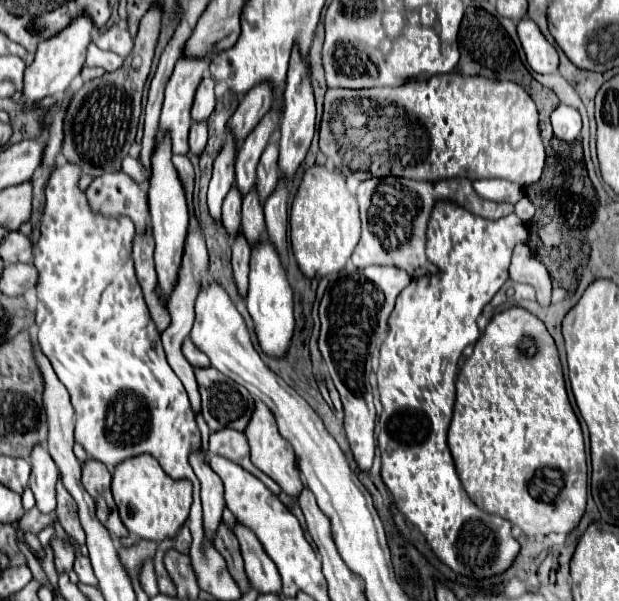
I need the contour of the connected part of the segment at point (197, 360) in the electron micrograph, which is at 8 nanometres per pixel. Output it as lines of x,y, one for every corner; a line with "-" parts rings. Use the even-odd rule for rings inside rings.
185,339
185,343
183,343
183,355
187,357
187,361
189,361
193,367
209,367
209,365
211,365
209,357
207,357
203,351
199,351
199,349
193,345
191,339

